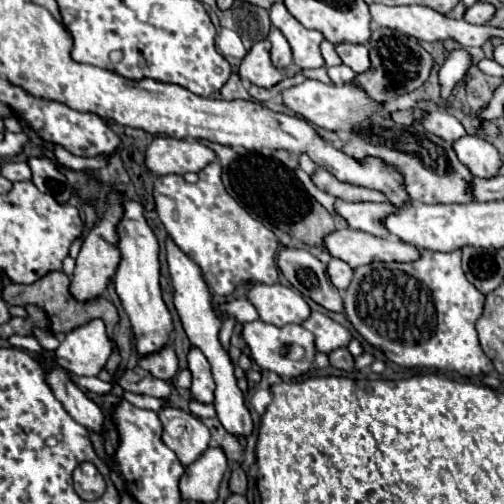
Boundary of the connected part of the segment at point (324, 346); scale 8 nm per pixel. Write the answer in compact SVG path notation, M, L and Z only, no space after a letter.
M312 311L304 327L316 337L316 349L322 353L330 353L334 349L346 347L352 341L350 329L346 329L344 325L336 323L334 319L330 319L320 311Z

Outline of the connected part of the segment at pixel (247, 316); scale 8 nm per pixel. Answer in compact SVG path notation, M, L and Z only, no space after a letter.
M234 299L234 301L230 301L230 303L216 305L216 309L222 311L224 317L234 317L234 319L240 321L240 323L258 319L258 311L256 311L256 307L252 307L252 303L250 303L248 299Z

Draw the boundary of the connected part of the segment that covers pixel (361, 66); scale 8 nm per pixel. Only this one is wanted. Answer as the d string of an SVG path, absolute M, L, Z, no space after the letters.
M344 43L344 45L336 45L336 51L338 51L342 63L348 65L354 73L364 73L364 71L368 71L370 59L368 59L368 47L366 47L366 45Z

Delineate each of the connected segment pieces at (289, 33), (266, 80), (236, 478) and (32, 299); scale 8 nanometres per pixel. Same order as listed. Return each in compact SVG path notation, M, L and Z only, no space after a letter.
M276 3L270 9L272 25L278 27L288 39L294 55L294 65L300 69L316 69L324 67L324 59L320 55L320 43L324 35L314 29L306 29L298 19L294 19L282 3Z
M258 41L242 59L240 63L240 79L250 81L252 85L258 87L274 87L276 83L280 83L286 77L294 77L294 69L292 67L274 67L272 59L270 59L270 41Z
M234 467L232 469L232 477L230 477L230 491L232 493L246 493L248 487L248 479L242 467Z
M50 271L48 275L44 275L44 279L38 279L36 283L30 285L20 285L20 283L12 283L10 279L4 279L4 287L2 287L2 297L6 303L10 305L26 305L26 303L34 303L38 307L42 307L48 313L48 319L52 321L52 331L54 333L68 333L84 323L88 323L90 319L102 319L106 323L108 333L112 335L114 325L118 323L118 311L116 307L106 299L106 297L96 297L88 303L80 303L78 299L74 299L68 291L70 279L64 271Z

